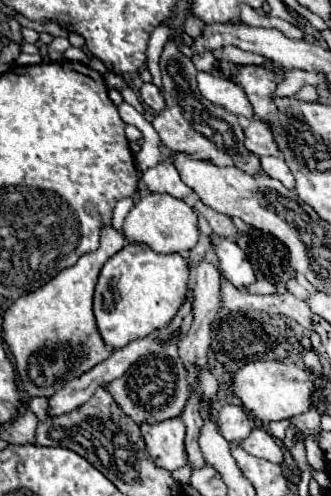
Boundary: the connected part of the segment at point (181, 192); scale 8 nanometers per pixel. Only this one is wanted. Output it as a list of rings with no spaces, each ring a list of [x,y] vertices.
[[[172,160],[160,162],[158,166],[146,170],[142,180],[150,188],[150,192],[166,192],[166,194],[170,194],[174,198],[182,198],[182,200],[186,200],[192,194],[192,188],[188,188],[180,180],[180,174]]]

